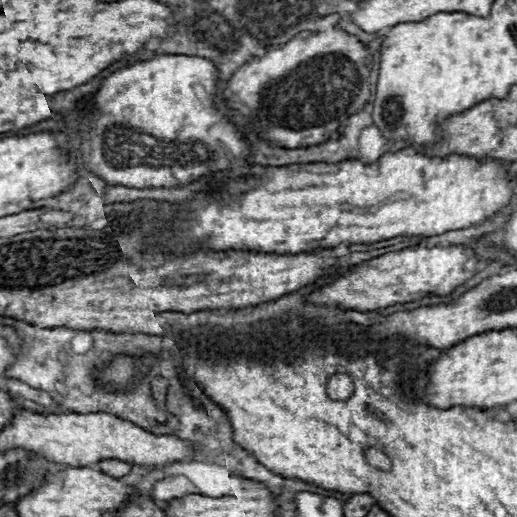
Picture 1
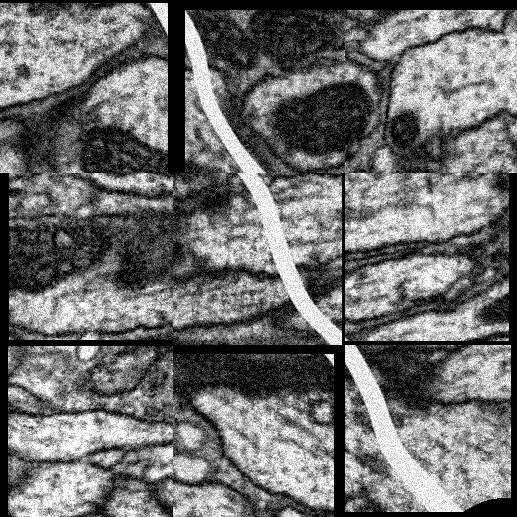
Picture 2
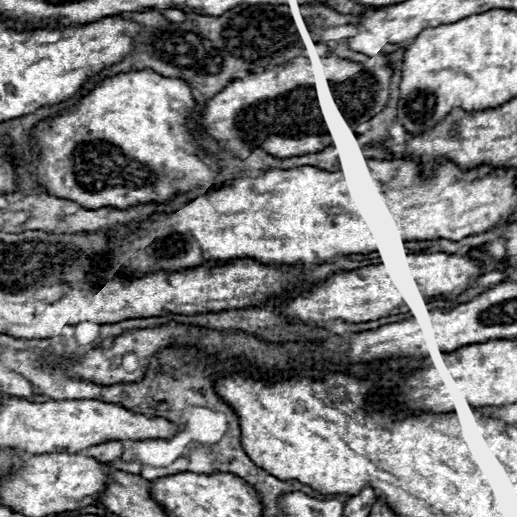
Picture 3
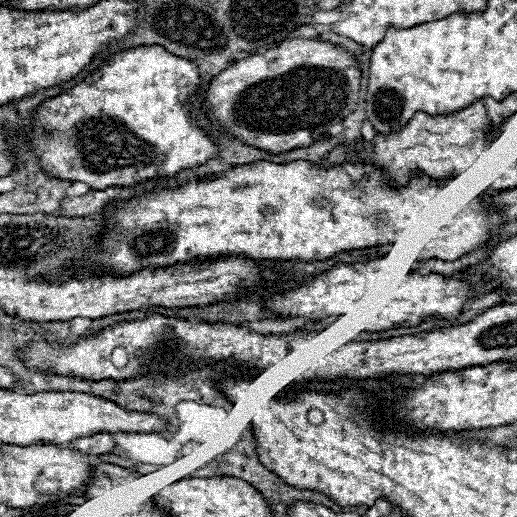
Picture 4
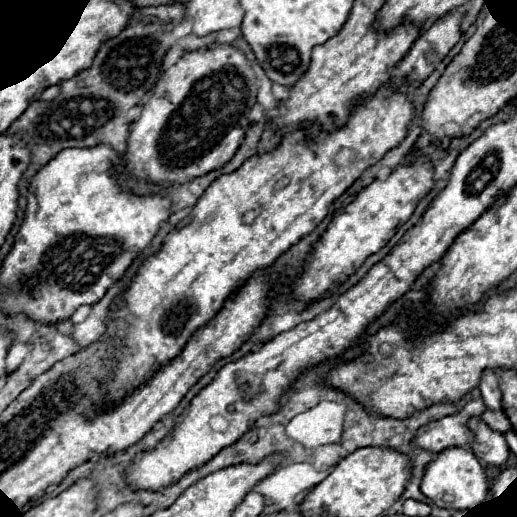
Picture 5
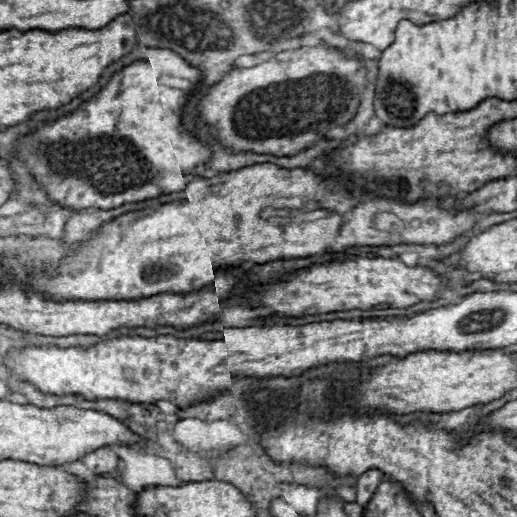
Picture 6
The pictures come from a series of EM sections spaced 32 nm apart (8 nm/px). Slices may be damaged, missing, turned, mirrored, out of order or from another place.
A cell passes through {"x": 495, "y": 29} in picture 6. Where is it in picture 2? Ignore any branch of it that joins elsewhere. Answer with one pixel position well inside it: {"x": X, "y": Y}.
{"x": 444, "y": 87}

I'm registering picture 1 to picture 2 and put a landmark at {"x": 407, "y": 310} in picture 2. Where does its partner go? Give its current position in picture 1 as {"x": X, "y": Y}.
{"x": 406, "y": 302}

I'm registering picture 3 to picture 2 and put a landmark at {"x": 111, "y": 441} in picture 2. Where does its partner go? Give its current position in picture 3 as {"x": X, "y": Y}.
{"x": 112, "y": 434}

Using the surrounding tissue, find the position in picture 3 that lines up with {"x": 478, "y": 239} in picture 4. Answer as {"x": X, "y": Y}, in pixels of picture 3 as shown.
{"x": 486, "y": 219}

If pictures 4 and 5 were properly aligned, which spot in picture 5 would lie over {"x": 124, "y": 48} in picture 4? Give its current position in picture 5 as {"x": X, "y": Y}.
{"x": 40, "y": 170}

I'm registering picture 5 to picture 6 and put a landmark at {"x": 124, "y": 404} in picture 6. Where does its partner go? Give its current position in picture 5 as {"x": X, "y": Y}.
{"x": 232, "y": 448}

